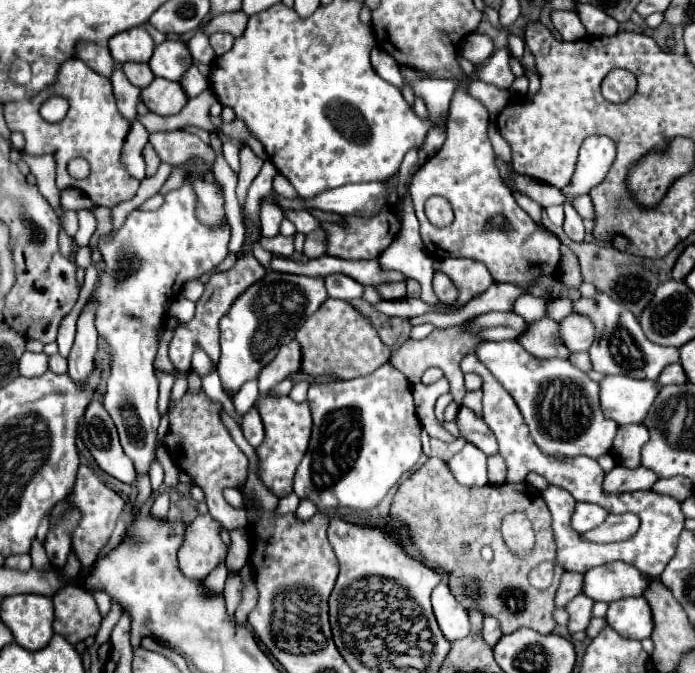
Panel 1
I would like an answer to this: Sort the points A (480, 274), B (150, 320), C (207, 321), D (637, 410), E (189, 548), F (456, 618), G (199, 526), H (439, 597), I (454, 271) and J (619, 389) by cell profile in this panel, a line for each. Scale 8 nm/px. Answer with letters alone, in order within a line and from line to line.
A I
B
C
D J
E G
F H

